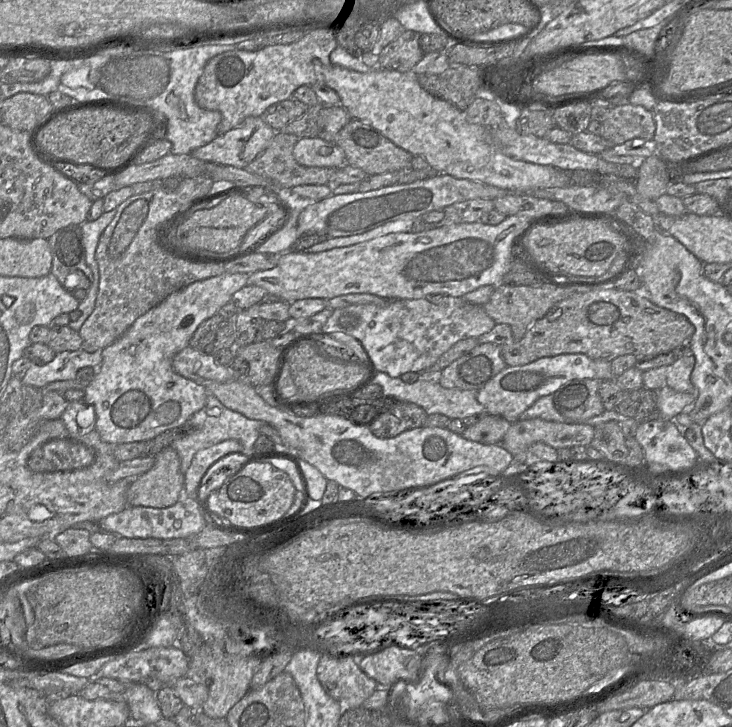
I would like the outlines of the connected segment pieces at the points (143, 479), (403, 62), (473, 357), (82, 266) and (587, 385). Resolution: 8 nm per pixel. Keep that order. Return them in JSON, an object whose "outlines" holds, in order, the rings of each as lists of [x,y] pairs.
{"outlines":[[[[166,447],[155,456],[153,467],[146,473],[132,479],[127,491],[129,506],[167,508],[174,505],[183,494],[184,476],[181,472],[180,458],[171,447]]],[[[404,30],[380,52],[381,68],[398,72],[413,72],[413,68],[424,56],[420,47],[420,36],[418,32]]],[[[478,344],[441,371],[439,384],[445,388],[478,391],[506,367],[499,346]]],[[[68,225],[48,239],[52,253],[51,273],[69,292],[88,290],[93,275],[86,263],[81,225]]],[[[575,379],[561,386],[553,395],[555,408],[571,423],[585,423],[604,412],[599,395],[600,381]]]]}

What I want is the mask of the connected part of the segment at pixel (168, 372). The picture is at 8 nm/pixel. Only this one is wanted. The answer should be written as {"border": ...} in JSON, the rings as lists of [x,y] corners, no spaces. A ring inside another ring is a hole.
{"border":[[[224,272],[171,293],[138,317],[120,338],[102,350],[100,372],[84,389],[84,401],[95,408],[95,431],[103,441],[111,445],[150,441],[165,431],[183,426],[206,406],[206,388],[177,374],[172,367],[173,358],[189,346],[192,335],[204,320],[216,315],[222,306],[231,301],[236,291],[247,285],[249,275]]]}

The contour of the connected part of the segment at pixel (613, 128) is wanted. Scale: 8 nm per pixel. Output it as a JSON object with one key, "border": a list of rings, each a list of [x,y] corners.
{"border":[[[630,103],[612,107],[601,124],[606,148],[633,139],[651,140],[656,127],[652,112]]]}

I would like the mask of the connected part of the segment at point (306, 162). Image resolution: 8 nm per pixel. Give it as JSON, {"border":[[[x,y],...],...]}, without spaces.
{"border":[[[299,138],[293,149],[295,160],[307,167],[342,168],[347,165],[343,150],[335,143],[316,138]]]}

